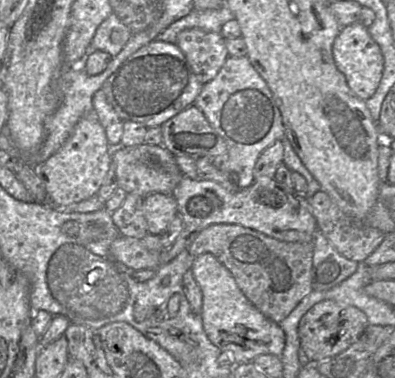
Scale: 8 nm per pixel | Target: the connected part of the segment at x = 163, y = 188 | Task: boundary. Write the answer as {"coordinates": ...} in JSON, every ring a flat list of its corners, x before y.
{"coordinates":[[146,143,132,147,113,148,112,172,118,188,127,194,136,193,147,196,160,193,173,195,173,191,181,181,183,174,176,163,176,159,165,147,148,145]]}

